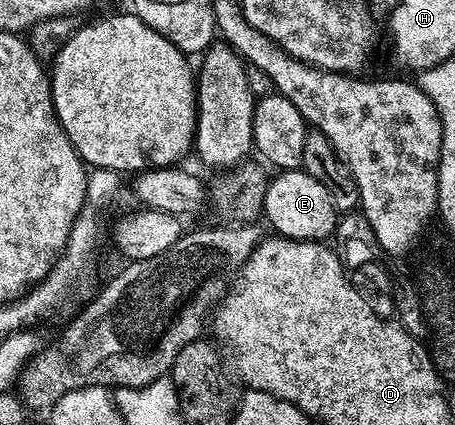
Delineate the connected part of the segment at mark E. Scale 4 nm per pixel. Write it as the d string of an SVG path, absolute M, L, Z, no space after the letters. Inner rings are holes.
M285 170L275 175L277 178L267 183L264 191L264 204L262 207L263 217L268 217L268 222L273 226L275 233L281 238L296 238L300 242L324 242L331 239L336 233L338 211L332 193L321 182L314 180L307 170Z

